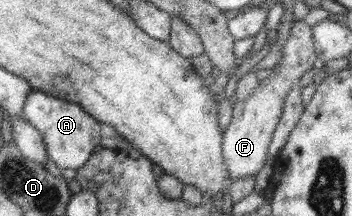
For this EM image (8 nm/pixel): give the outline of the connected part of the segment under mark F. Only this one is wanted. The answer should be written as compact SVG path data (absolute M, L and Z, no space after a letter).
M294 20L287 25L289 38L283 44L281 60L275 67L273 76L259 83L259 87L243 102L233 105L231 122L222 136L223 164L230 174L230 180L255 177L267 162L268 148L277 123L282 115L285 100L303 75L319 64L313 39L313 28L304 21Z

